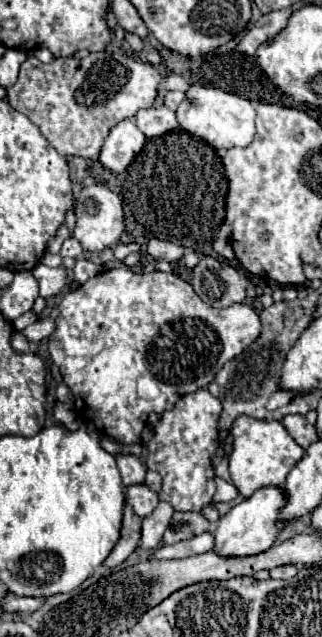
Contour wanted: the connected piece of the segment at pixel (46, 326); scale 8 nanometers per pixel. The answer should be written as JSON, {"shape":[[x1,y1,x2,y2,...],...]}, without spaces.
{"shape":[[44,318,44,320,38,320,38,322,30,324,26,330,22,330,22,334,24,334,30,342,40,342,42,338,48,338,54,330,56,330,54,318]]}

